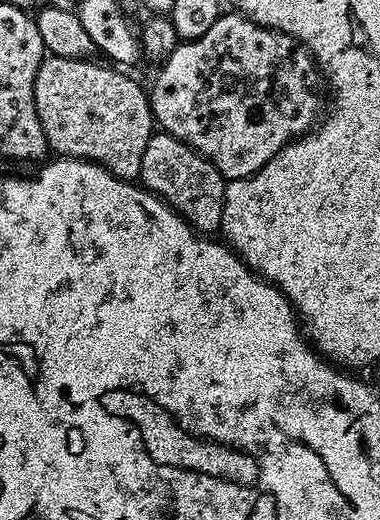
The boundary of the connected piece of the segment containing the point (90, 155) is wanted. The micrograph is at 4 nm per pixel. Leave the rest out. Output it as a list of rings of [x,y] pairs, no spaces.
[[[52,55],[46,56],[45,60],[41,62],[41,66],[39,67],[39,71],[37,72],[37,78],[35,79],[35,87],[33,90],[35,91],[35,107],[37,108],[37,114],[39,115],[39,123],[43,127],[45,131],[45,138],[49,140],[49,148],[50,150],[56,151],[58,149],[58,154],[61,155],[68,155],[70,157],[75,157],[78,159],[84,159],[87,161],[95,161],[98,165],[101,165],[104,169],[108,169],[110,173],[113,174],[114,177],[119,177],[122,179],[137,179],[137,176],[141,173],[141,164],[144,163],[145,160],[147,160],[147,143],[150,139],[153,138],[153,134],[155,132],[155,122],[153,119],[153,112],[151,111],[151,107],[149,106],[149,94],[146,92],[146,90],[143,88],[141,89],[141,85],[137,81],[132,81],[131,78],[128,77],[128,72],[122,71],[120,68],[114,67],[112,64],[109,63],[103,63],[105,65],[100,65],[99,62],[93,61],[94,59],[86,59],[83,57],[55,57]]]

